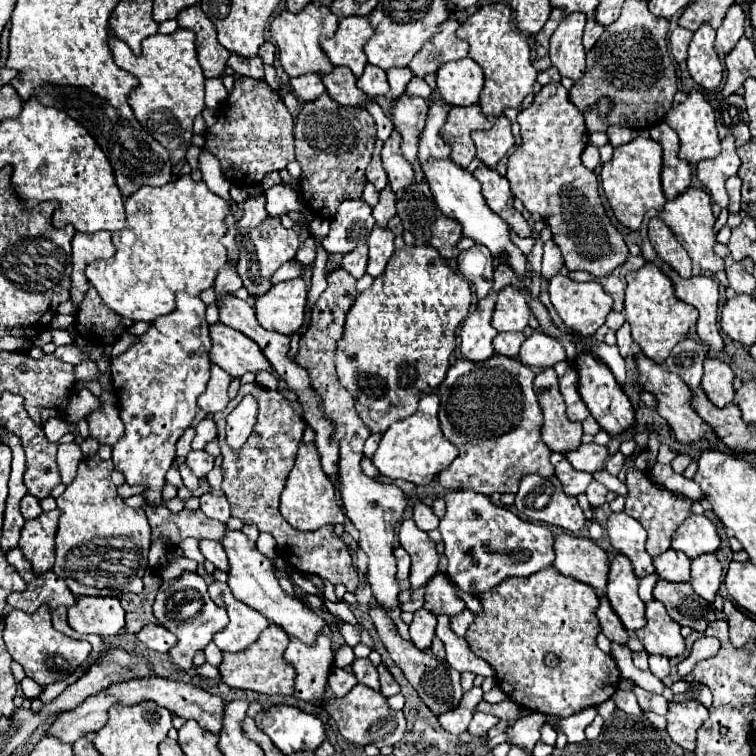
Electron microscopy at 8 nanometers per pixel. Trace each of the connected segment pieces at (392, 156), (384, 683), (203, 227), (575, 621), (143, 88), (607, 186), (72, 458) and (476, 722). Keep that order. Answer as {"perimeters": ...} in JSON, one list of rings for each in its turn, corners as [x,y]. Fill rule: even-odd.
{"perimeters":[[[[396,128],[392,130],[390,138],[384,142],[382,164],[384,164],[384,170],[388,174],[388,180],[390,180],[390,186],[392,186],[394,192],[406,188],[408,184],[412,184],[414,170],[404,160],[404,156],[400,154],[400,134],[396,132]]],[[[384,664],[378,666],[378,674],[380,674],[380,686],[382,686],[384,696],[394,696],[400,692],[400,686],[396,684],[396,680],[392,678],[392,674],[386,670]]],[[[180,176],[158,188],[140,186],[134,194],[126,196],[124,202],[128,222],[126,228],[120,232],[121,237],[118,232],[112,234],[116,254],[108,260],[100,258],[96,262],[90,262],[86,268],[86,276],[98,290],[104,304],[116,314],[130,320],[154,322],[158,316],[164,316],[174,310],[174,294],[178,290],[198,296],[202,290],[214,284],[218,270],[228,260],[226,248],[220,244],[220,236],[226,232],[224,218],[230,214],[230,206],[224,198],[210,192],[206,182],[194,182],[190,176]]],[[[548,566],[532,576],[500,582],[496,588],[480,594],[480,602],[484,612],[474,618],[466,640],[470,648],[496,670],[498,686],[522,708],[564,718],[580,712],[582,708],[600,706],[618,690],[620,670],[614,658],[596,646],[596,636],[602,632],[600,622],[596,622],[596,606],[600,606],[600,600],[592,586],[568,578],[554,566]],[[546,652],[560,656],[558,668],[548,668],[544,664]]],[[[178,28],[172,34],[152,34],[144,40],[144,50],[140,56],[134,56],[126,42],[120,38],[108,38],[114,62],[138,78],[136,90],[128,96],[128,104],[134,110],[138,122],[156,138],[170,154],[170,162],[176,166],[192,140],[192,122],[204,106],[204,74],[196,58],[196,40],[194,32]]],[[[634,138],[628,144],[614,148],[614,156],[610,162],[602,164],[600,178],[604,194],[614,210],[614,216],[630,230],[640,230],[644,214],[648,210],[662,210],[666,204],[662,186],[660,186],[660,170],[662,170],[662,148],[652,138]]],[[[76,442],[70,444],[58,444],[58,468],[62,476],[62,484],[70,484],[72,478],[76,476],[78,462],[82,460],[80,446]]],[[[476,712],[470,726],[468,726],[468,732],[474,734],[474,736],[486,736],[486,732],[496,726],[500,722],[500,718],[496,716],[490,716],[490,714],[484,714],[484,712]]]]}

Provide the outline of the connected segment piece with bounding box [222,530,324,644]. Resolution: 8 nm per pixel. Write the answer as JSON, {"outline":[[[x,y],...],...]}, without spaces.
{"outline":[[[228,530],[226,538],[222,540],[222,546],[224,546],[224,550],[228,554],[228,562],[230,562],[228,586],[230,586],[232,594],[240,602],[244,602],[244,604],[252,606],[254,610],[258,610],[260,614],[264,614],[270,622],[284,628],[288,634],[300,638],[306,644],[312,644],[316,634],[324,626],[324,620],[320,616],[316,616],[314,612],[310,612],[296,596],[290,596],[280,588],[276,572],[274,572],[274,564],[256,550],[256,544],[250,542],[240,530],[236,530],[236,532]]]}

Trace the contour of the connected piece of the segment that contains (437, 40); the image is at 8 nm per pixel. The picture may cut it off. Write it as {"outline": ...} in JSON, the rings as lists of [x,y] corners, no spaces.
{"outline":[[[446,20],[440,24],[440,30],[416,52],[408,64],[414,76],[424,78],[426,74],[434,74],[442,64],[468,56],[468,44],[456,38],[458,26],[460,24],[456,20]]]}

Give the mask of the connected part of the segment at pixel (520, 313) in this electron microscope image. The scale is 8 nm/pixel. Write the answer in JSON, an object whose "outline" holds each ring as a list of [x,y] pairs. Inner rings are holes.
{"outline":[[[506,286],[498,292],[496,312],[492,316],[492,326],[498,332],[524,330],[530,320],[530,308],[516,286]]]}

